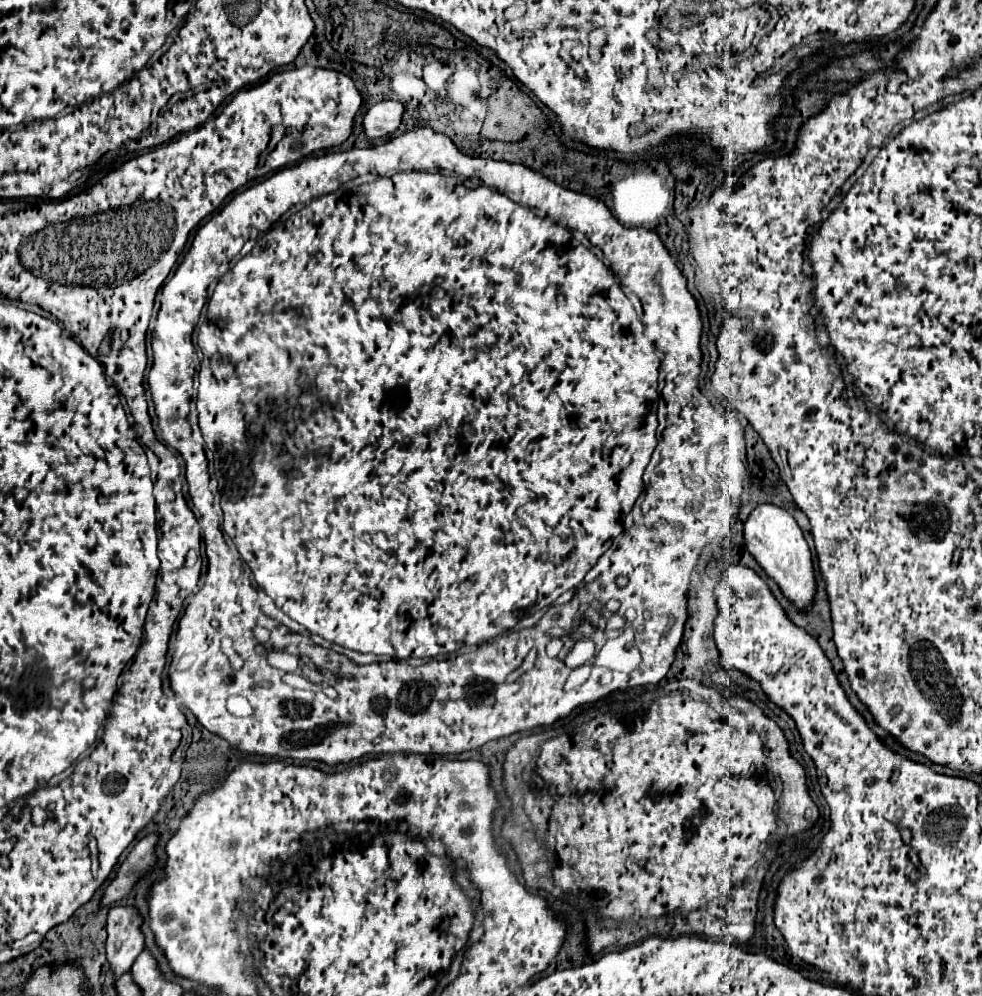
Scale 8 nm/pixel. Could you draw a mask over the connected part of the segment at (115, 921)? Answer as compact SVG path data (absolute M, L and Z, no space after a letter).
M113 905L109 909L107 919L107 959L111 963L111 969L115 971L115 979L123 975L123 971L129 971L135 957L145 947L145 935L141 931L143 917L139 909L135 907L119 907Z

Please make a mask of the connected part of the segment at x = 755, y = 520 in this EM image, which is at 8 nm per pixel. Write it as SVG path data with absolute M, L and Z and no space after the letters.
M771 503L757 505L745 521L743 535L745 535L747 551L757 559L757 563L765 569L765 573L779 583L783 595L791 599L799 609L809 609L815 593L811 551L801 527L787 513L787 509Z

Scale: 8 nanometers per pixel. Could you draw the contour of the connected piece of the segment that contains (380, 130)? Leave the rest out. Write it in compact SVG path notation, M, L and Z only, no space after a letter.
M381 101L373 105L363 121L365 135L375 139L393 133L401 123L401 115L403 115L403 105L399 101Z

